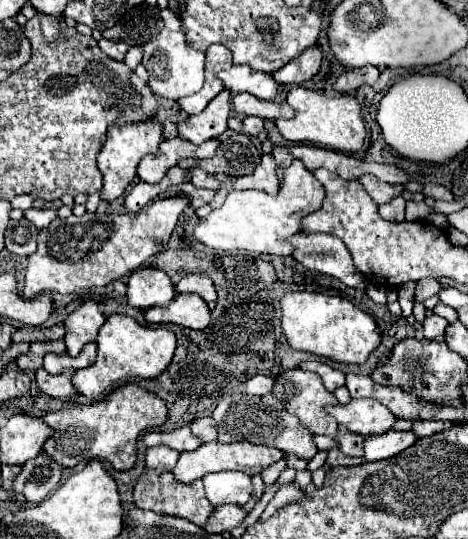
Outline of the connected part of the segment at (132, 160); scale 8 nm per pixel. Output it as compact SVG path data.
M148 120L148 122L142 122L142 124L110 126L108 128L108 138L106 138L102 150L98 152L98 170L102 174L100 198L106 200L106 202L112 202L112 200L120 198L124 194L126 186L134 180L138 162L144 156L154 154L158 150L160 142L162 142L162 126L160 126L158 120Z

